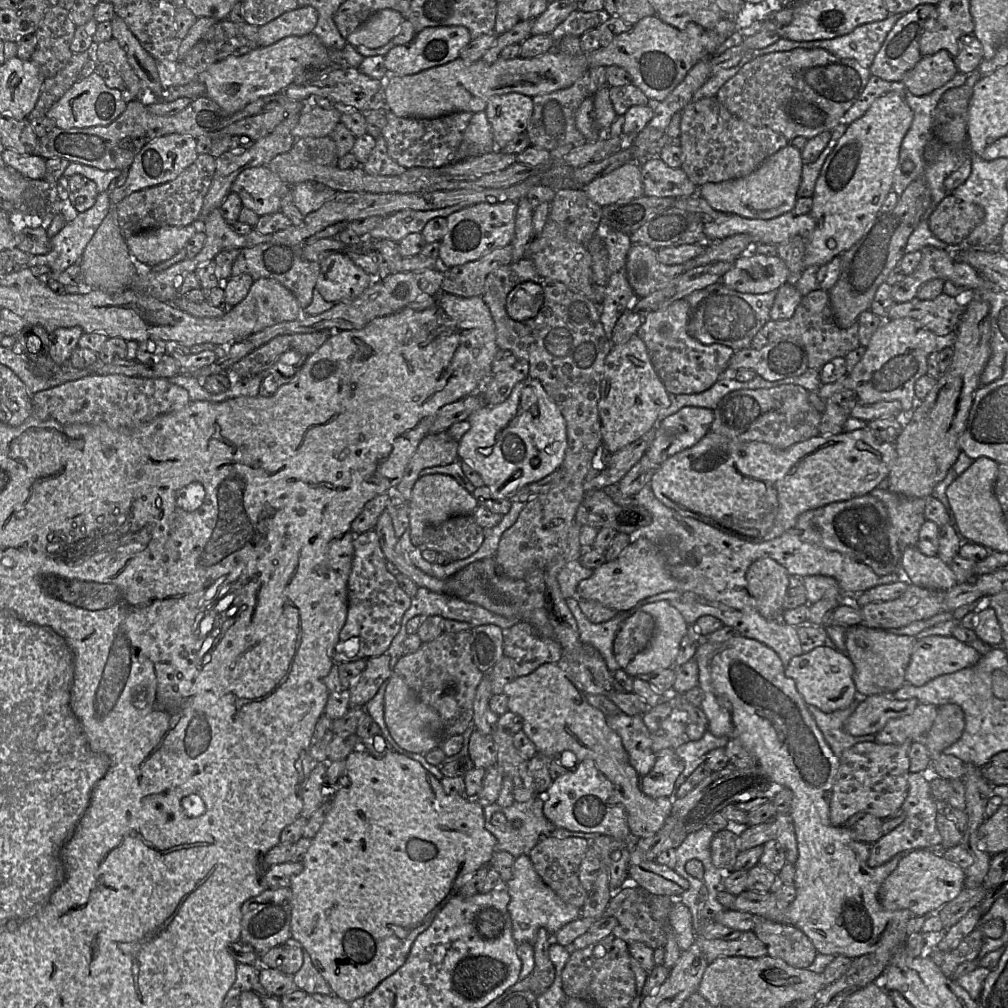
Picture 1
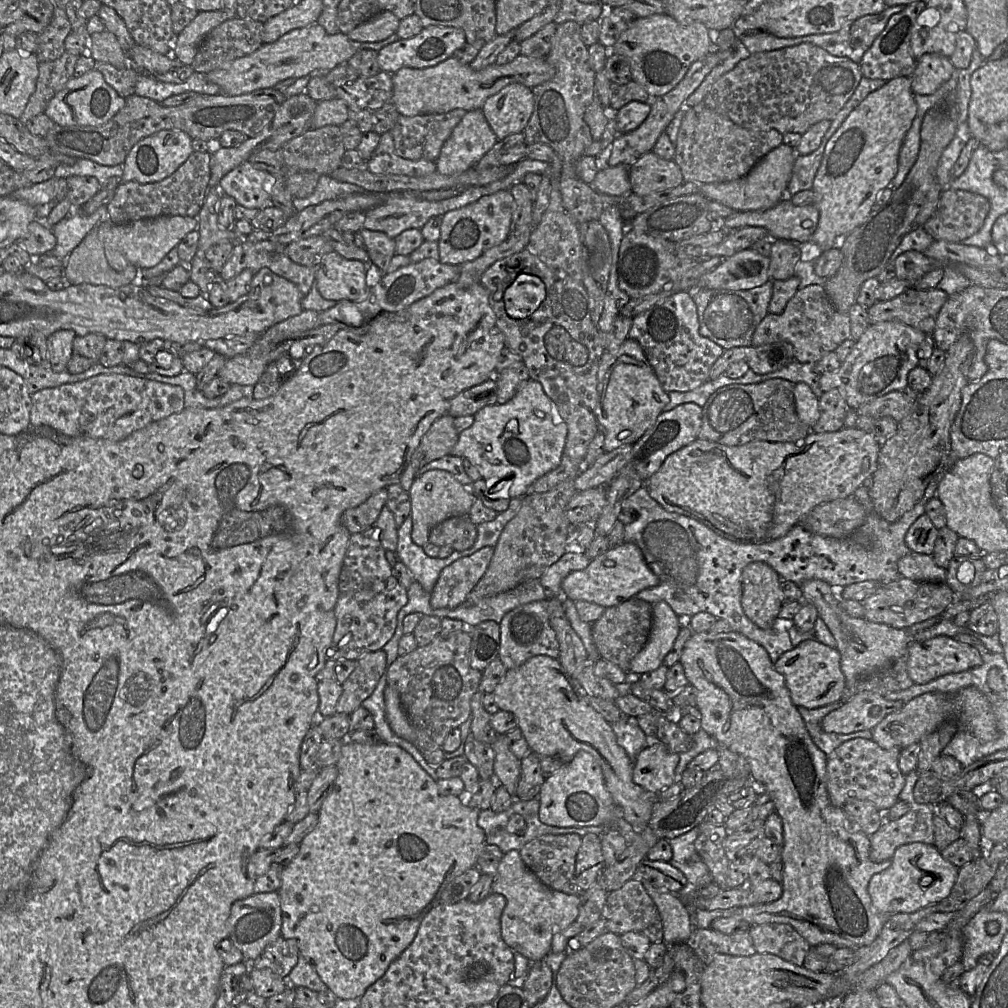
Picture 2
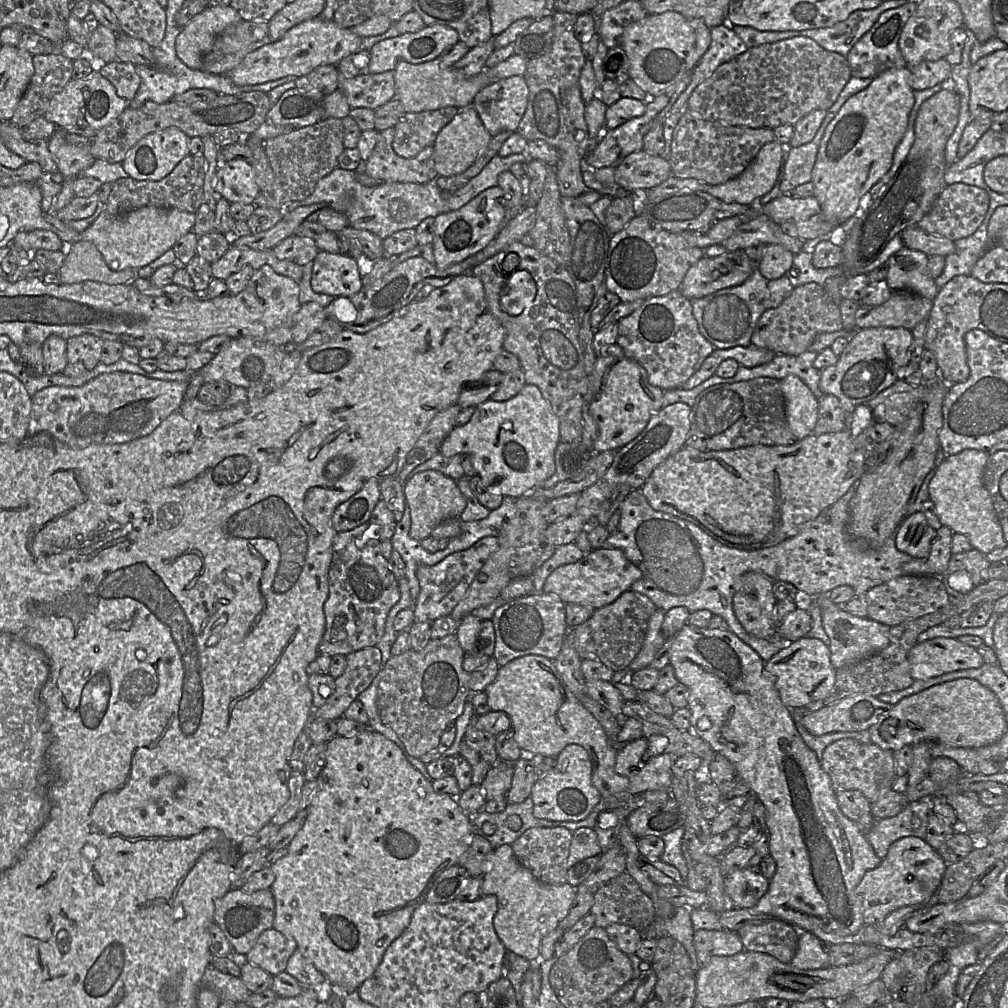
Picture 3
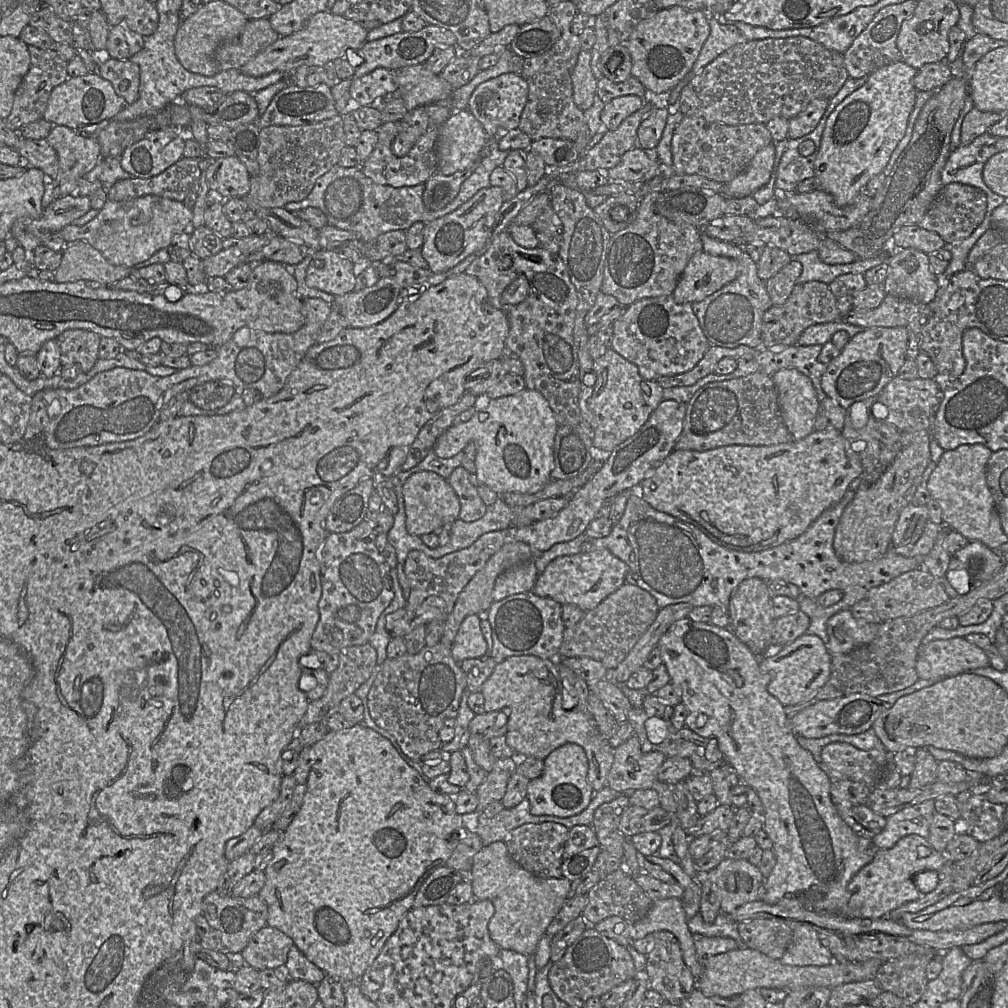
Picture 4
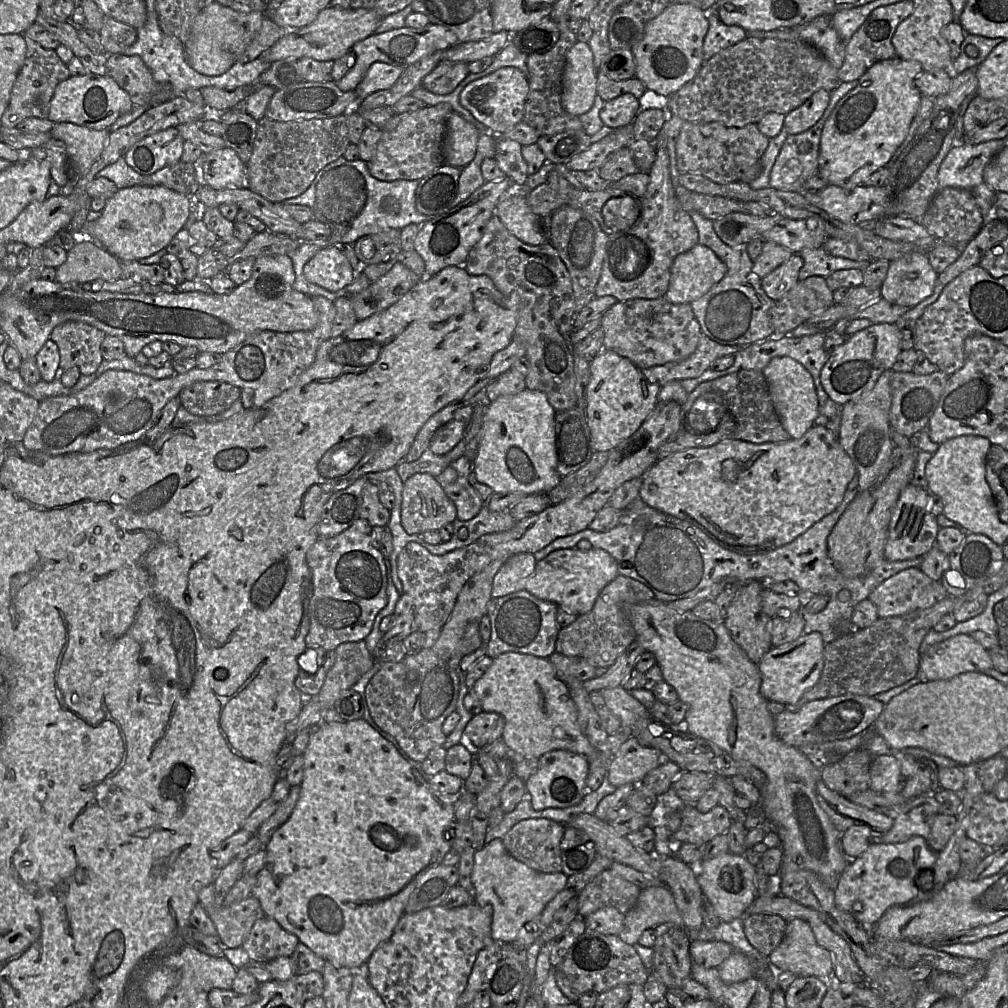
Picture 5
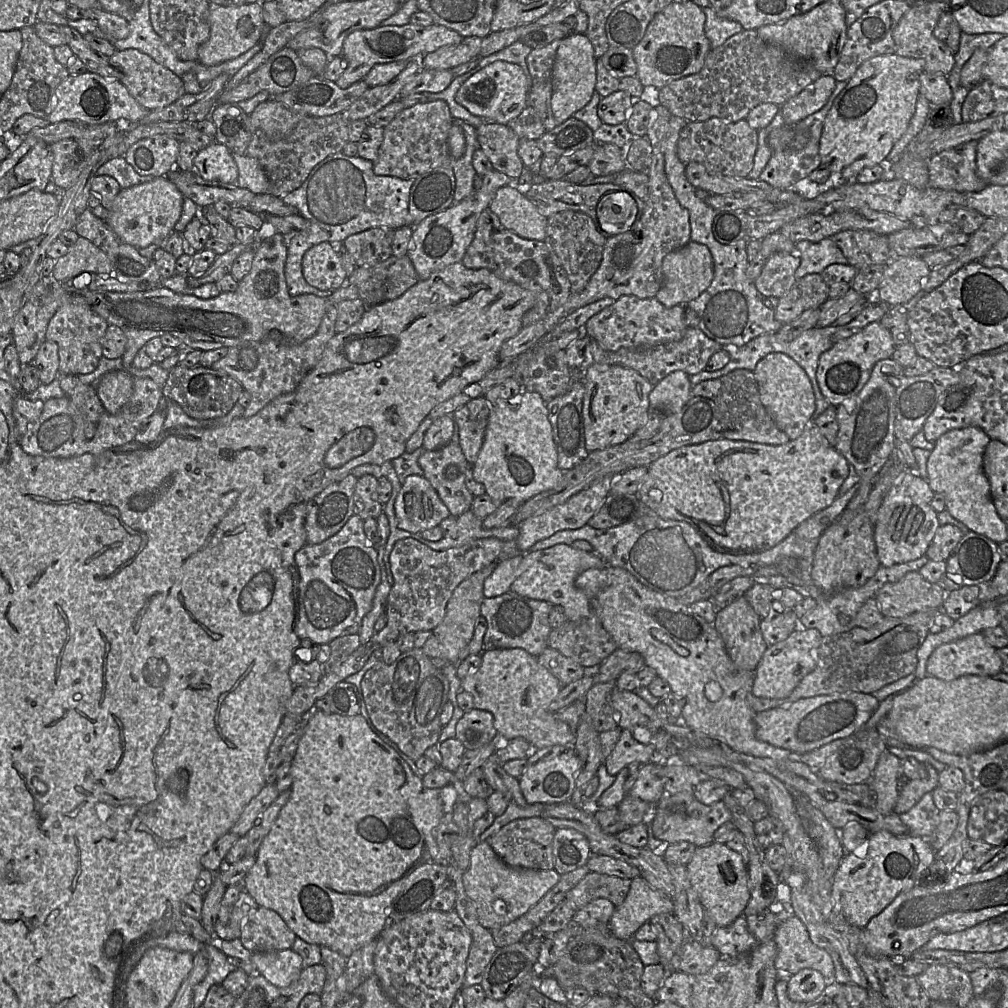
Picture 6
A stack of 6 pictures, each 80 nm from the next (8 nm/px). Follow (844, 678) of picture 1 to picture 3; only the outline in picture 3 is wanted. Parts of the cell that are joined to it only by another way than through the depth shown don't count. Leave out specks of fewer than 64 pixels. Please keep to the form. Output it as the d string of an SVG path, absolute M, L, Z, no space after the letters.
M807 636L792 641L765 662L764 668L775 676L775 687L781 701L791 710L825 699L836 680L836 669L831 664L829 647L820 639Z

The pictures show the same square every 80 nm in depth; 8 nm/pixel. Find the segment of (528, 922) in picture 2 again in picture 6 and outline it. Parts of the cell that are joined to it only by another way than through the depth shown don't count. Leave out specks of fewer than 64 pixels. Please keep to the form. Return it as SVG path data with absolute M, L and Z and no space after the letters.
M485 841L472 850L470 865L463 876L467 896L474 903L480 925L488 930L499 928L525 914L560 880L555 870L535 870L512 867L504 863Z

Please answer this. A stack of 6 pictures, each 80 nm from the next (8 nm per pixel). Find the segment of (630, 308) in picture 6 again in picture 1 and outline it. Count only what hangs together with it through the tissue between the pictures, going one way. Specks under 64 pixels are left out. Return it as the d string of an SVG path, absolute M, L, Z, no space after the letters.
M685 298L674 301L668 307L650 311L644 314L643 322L637 330L637 335L645 343L653 367L670 394L697 394L713 386L728 368L734 350L722 344L705 345L689 335L687 325L690 314L690 305Z

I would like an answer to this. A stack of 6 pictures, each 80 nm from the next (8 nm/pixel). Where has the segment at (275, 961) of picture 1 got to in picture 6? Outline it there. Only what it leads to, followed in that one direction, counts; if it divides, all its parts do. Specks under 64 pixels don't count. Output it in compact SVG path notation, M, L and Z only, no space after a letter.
M259 906L246 918L239 939L250 952L271 952L290 949L296 937L276 911Z

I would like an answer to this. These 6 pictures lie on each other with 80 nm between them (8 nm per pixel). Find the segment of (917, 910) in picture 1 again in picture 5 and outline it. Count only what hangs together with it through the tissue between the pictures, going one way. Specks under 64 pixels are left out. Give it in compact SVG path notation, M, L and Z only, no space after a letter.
M920 836L894 844L872 840L861 856L849 861L840 876L835 889L835 904L839 910L852 915L863 927L873 928L889 908L907 905L919 899L916 878L923 872L931 872L936 858L937 853Z

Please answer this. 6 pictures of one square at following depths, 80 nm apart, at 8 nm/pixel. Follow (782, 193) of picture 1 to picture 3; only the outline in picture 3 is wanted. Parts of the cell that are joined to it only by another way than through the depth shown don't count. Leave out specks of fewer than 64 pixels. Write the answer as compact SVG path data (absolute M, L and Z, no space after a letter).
M777 140L765 144L754 160L737 177L709 188L709 194L726 203L757 206L759 199L776 184L783 150Z

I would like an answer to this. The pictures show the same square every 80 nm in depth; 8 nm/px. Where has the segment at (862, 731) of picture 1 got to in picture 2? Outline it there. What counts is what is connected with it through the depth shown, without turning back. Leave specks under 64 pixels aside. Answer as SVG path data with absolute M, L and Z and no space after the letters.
M864 691L837 710L828 713L821 721L821 728L827 733L850 734L872 730L888 714L899 711L905 702L887 700L884 696Z

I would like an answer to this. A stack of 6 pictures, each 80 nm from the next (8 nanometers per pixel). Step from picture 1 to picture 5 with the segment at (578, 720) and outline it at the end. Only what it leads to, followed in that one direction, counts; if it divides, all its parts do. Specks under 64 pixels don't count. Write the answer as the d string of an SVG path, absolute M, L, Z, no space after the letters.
M505 652L493 659L490 667L470 690L480 700L483 711L495 712L504 718L505 725L501 738L515 757L539 759L549 751L560 749L575 752L584 756L589 764L588 790L595 791L601 786L604 775L609 769L609 758L601 756L582 733L575 703L565 682L557 676L555 668L548 659L532 654Z

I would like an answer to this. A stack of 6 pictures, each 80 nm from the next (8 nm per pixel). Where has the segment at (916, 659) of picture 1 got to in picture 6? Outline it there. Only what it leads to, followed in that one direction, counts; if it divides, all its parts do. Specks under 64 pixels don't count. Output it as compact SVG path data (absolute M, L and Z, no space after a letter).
M981 632L937 647L927 660L926 671L929 676L951 681L964 675L994 676L1002 670L1002 661L996 649L989 645Z

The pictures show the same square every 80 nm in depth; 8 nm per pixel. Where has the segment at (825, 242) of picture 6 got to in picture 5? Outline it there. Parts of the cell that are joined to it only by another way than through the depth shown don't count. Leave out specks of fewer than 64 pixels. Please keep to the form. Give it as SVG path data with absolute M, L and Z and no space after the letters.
M823 247L804 248L797 255L803 259L803 266L799 271L799 281L811 276L827 278L830 274L838 270L859 269L863 271L870 263L831 256Z

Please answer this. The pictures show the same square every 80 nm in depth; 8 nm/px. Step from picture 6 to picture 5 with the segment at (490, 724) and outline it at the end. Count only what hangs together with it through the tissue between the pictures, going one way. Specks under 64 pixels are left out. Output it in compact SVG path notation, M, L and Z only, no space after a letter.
M481 712L473 715L464 730L464 740L473 755L484 745L501 738L505 725L504 718L495 712Z

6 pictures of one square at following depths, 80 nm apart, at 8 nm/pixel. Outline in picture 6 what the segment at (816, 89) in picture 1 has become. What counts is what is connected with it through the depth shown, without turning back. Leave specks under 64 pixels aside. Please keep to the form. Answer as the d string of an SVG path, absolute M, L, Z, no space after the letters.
M745 30L728 38L721 46L711 49L702 69L696 73L673 80L659 90L660 103L672 115L686 119L688 122L702 122L710 118L737 122L746 120L749 112L763 103L782 106L798 95L808 85L815 82L823 74L809 62L803 61L786 53L781 47L763 40L756 30Z

